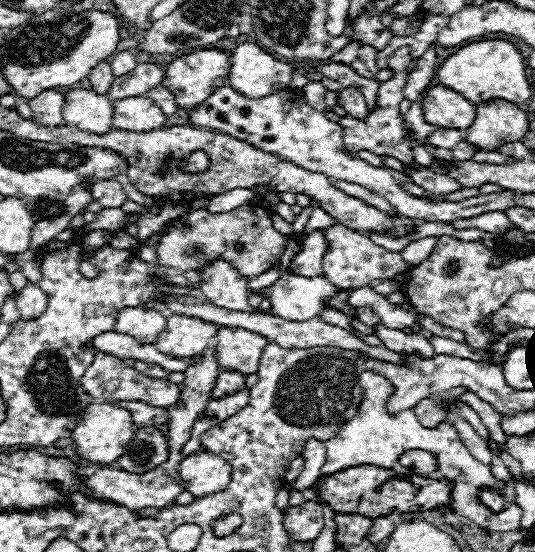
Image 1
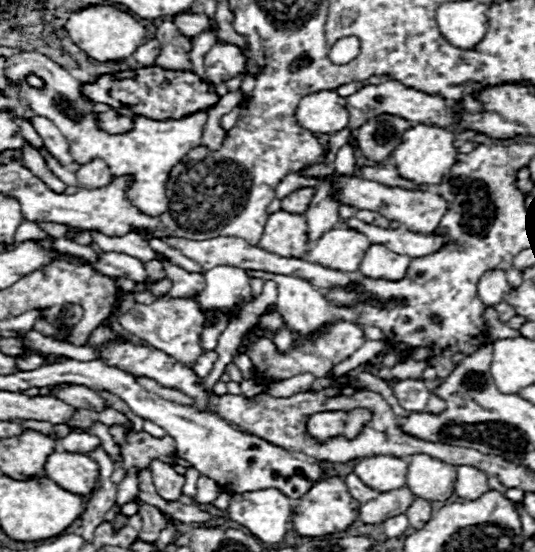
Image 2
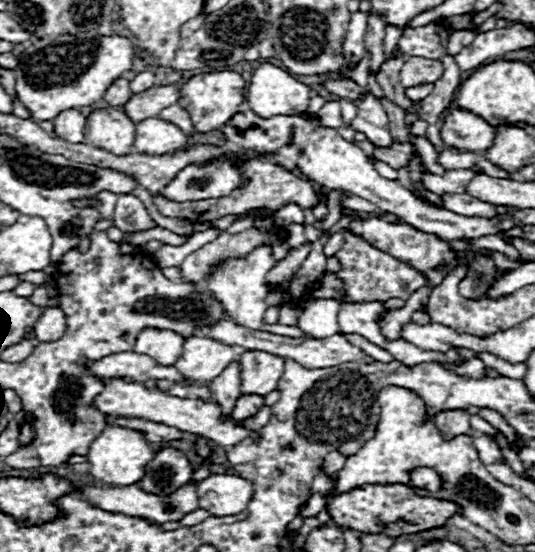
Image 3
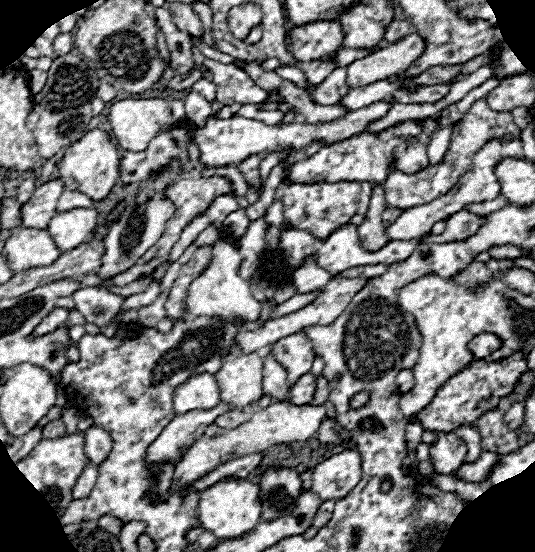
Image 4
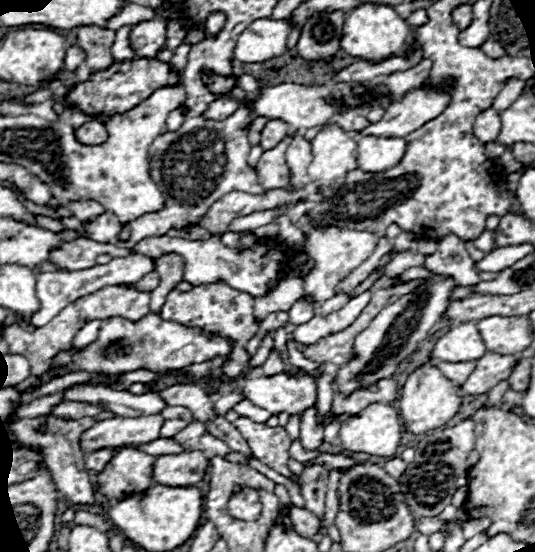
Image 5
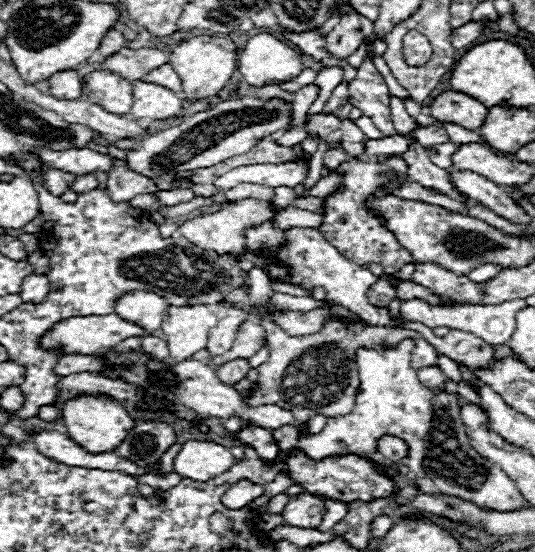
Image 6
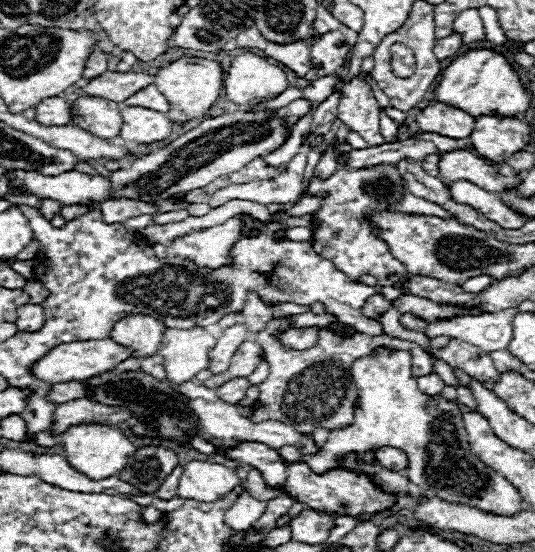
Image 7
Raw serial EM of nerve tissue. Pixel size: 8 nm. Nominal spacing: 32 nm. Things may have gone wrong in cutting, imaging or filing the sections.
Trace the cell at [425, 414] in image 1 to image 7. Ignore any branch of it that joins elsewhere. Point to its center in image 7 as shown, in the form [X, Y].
[432, 385]

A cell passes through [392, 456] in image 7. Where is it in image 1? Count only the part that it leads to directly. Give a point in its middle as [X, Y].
[421, 463]

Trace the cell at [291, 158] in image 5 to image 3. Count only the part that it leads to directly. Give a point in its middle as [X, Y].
[225, 390]

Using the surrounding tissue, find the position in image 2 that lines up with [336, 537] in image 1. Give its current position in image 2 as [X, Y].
[192, 47]

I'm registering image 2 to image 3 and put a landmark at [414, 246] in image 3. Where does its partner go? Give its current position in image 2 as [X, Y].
[127, 355]

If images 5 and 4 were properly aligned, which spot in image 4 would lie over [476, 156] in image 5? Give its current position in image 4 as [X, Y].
[102, 414]

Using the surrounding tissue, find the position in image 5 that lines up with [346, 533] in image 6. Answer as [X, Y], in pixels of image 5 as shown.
[100, 36]

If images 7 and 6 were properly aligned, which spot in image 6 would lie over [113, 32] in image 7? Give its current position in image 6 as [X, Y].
[129, 9]

